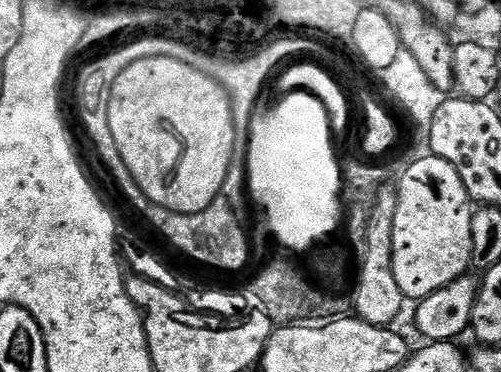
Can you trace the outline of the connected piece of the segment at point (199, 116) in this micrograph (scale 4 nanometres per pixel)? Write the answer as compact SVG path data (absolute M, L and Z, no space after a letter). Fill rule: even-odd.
M147 58L138 60L138 64L130 64L130 68L126 68L126 72L122 72L122 76L116 78L116 83L113 84L107 99L106 128L114 136L114 144L118 144L118 152L122 156L122 160L126 160L126 168L130 172L130 176L134 176L138 188L142 188L142 192L149 197L150 201L161 205L162 208L173 210L175 213L192 214L202 212L215 198L221 197L223 182L226 180L227 172L230 171L231 156L234 151L235 116L232 114L232 99L216 79L211 78L204 71L190 68L190 64L182 64L178 60Z

